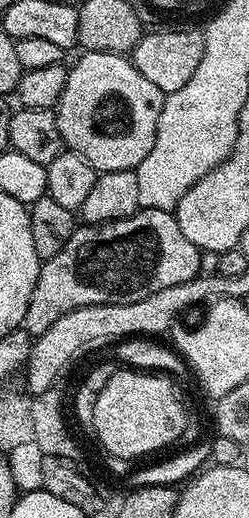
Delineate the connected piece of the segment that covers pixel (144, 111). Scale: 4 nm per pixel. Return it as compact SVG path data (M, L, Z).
M84 51L82 55L75 65L70 65L65 90L54 109L63 143L70 151L81 154L85 162L95 167L96 173L132 171L138 168L139 163L153 150L165 94L157 90L157 86L153 86L153 82L149 82L145 74L135 69L135 65L126 55L89 51Z

